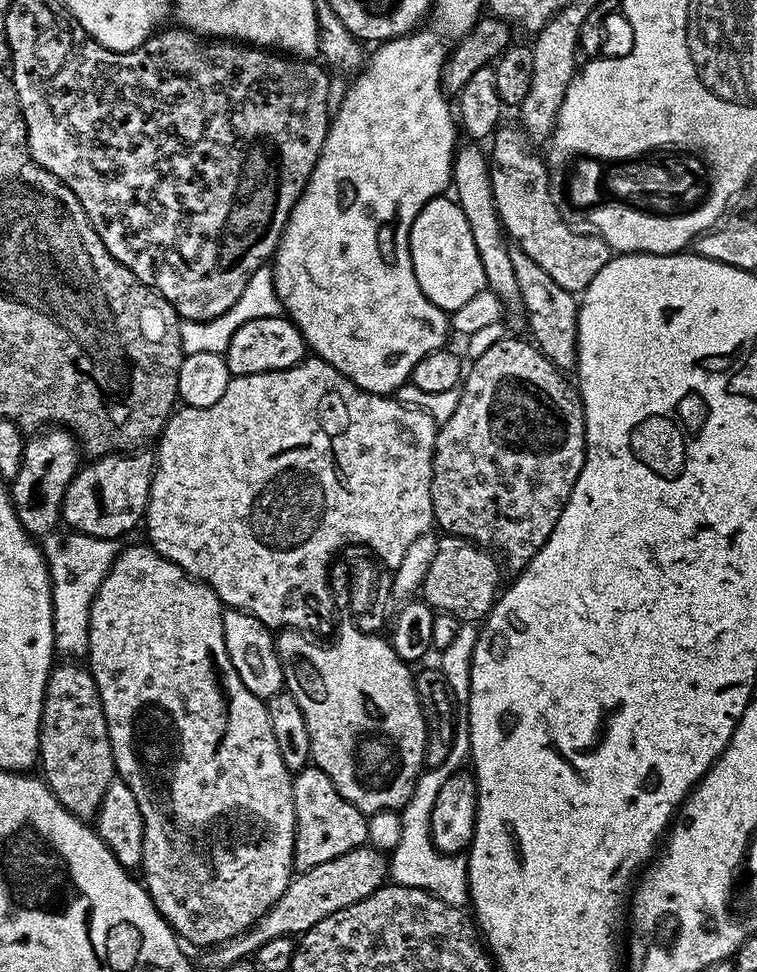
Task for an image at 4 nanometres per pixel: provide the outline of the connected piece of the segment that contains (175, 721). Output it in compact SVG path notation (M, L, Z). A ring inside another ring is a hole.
M141 542L133 548L125 547L117 556L116 561L110 566L110 570L106 574L102 582L98 594L94 598L94 602L90 606L90 626L88 627L88 651L86 653L87 667L92 673L92 678L97 684L97 690L100 692L102 710L105 712L106 726L108 727L109 742L113 750L113 762L116 764L115 775L123 780L125 784L130 786L130 790L134 794L134 798L138 802L138 810L142 814L142 822L144 823L144 837L142 838L142 856L140 858L140 868L142 875L142 883L147 891L152 904L158 911L160 917L170 925L173 933L181 941L189 940L192 944L197 944L201 950L211 949L217 944L222 944L228 939L242 935L252 925L263 918L271 909L272 904L278 902L283 892L287 890L288 884L294 877L294 861L296 859L296 815L294 814L294 794L292 793L292 777L293 773L288 767L288 763L282 758L280 753L280 744L274 742L274 730L270 730L270 718L268 717L268 706L265 701L260 700L250 692L242 684L241 678L231 665L230 657L226 652L226 644L223 641L223 614L225 605L221 604L219 598L214 594L214 590L210 590L205 584L201 584L193 576L187 576L184 571L174 562L170 562L166 558L162 558L162 554L158 554L147 543Z

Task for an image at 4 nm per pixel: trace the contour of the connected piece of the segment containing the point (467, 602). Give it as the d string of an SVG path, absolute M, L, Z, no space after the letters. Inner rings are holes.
M441 535L437 539L437 552L431 559L430 570L426 573L422 599L436 612L449 612L462 622L483 621L491 612L502 588L499 567L497 557L489 549L461 536Z

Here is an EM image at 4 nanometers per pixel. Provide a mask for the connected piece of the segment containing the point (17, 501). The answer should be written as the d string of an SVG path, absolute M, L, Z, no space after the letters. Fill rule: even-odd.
M59 426L37 431L25 441L21 466L8 489L19 524L29 537L43 538L57 529L65 490L80 466L78 458L80 450L75 437Z

